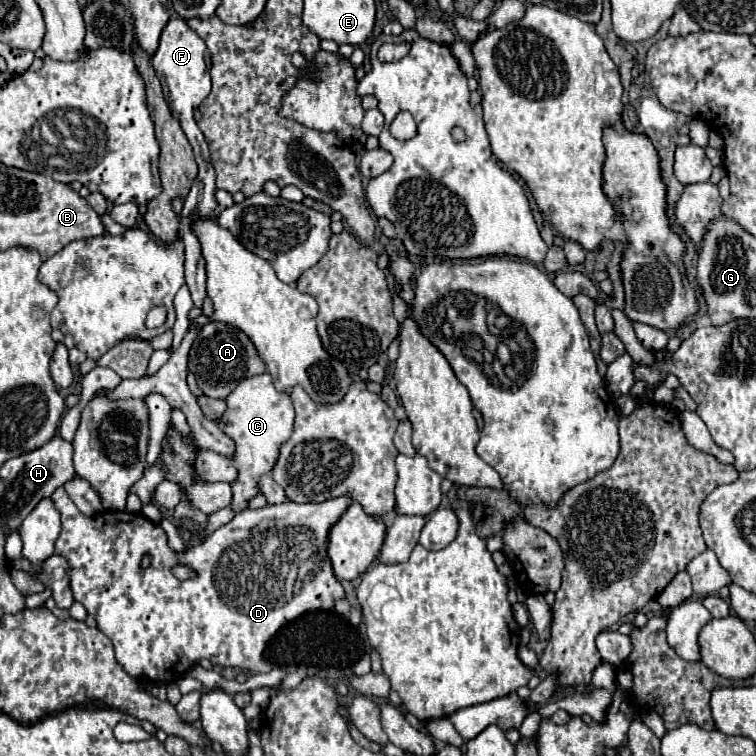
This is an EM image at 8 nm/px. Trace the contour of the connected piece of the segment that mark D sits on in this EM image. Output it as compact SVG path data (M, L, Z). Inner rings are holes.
M63 487L53 491L51 499L61 513L63 525L55 543L55 553L63 555L69 563L69 585L73 597L89 615L95 617L97 627L115 647L117 663L133 679L147 677L169 685L185 677L201 659L211 659L213 665L221 667L239 667L251 675L269 673L273 665L263 659L263 651L283 625L309 611L331 611L335 601L345 599L345 589L333 575L333 565L329 563L327 543L329 527L333 527L333 523L337 523L337 519L341 519L345 509L353 503L349 495L327 499L323 503L285 501L263 509L243 509L227 525L207 535L203 543L195 547L189 547L189 541L195 539L195 535L189 529L179 527L179 535L185 541L185 549L181 553L169 549L163 527L149 521L143 513L103 511L95 517L87 517L77 509ZM143 555L151 557L147 569L141 567ZM177 561L185 561L191 569L195 569L197 577L179 581L171 573L171 567Z

